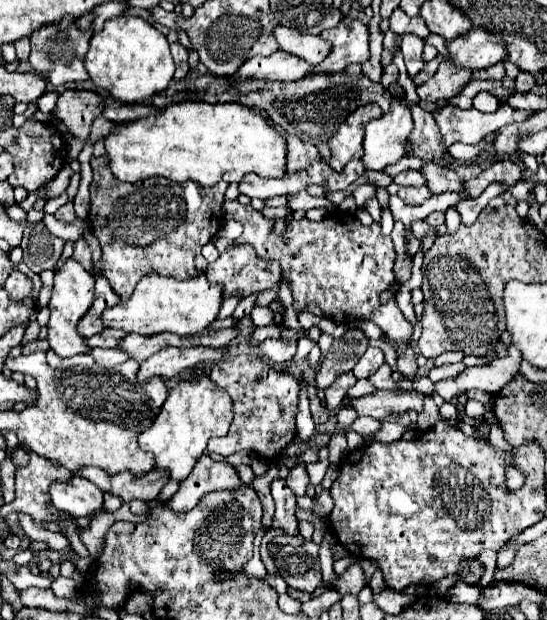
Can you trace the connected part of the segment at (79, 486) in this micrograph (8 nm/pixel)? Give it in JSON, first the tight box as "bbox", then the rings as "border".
{"bbox":[49,477,103,517],"border":[[[71,477],[69,483],[51,483],[49,495],[57,509],[73,517],[89,517],[93,511],[103,509],[103,491],[83,477]]]}

